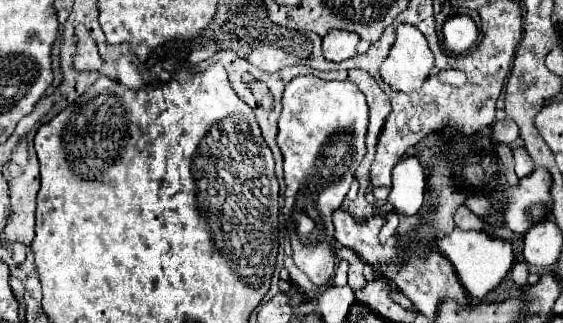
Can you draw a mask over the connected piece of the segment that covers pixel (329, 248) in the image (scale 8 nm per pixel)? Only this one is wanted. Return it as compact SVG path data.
M295 76L283 92L283 112L279 116L277 144L285 158L285 224L291 238L293 260L309 276L309 280L323 288L335 274L335 228L333 212L341 208L349 192L355 170L365 154L365 134L369 124L369 106L365 96L351 82L325 82L315 76Z

